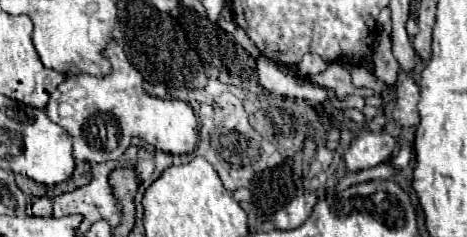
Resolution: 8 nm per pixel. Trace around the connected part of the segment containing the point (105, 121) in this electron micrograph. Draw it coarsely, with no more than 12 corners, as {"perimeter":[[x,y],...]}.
{"perimeter":[[111,40],[111,74],[67,76],[47,116],[73,156],[117,160],[141,138],[193,152],[197,116],[143,90]]}

